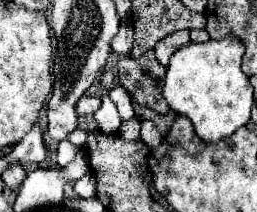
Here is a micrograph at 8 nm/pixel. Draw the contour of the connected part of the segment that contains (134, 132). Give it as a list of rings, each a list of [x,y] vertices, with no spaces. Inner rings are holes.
[[[136,116],[134,120],[124,122],[124,124],[120,126],[118,134],[120,134],[124,140],[138,140],[138,138],[140,138],[140,118]]]

